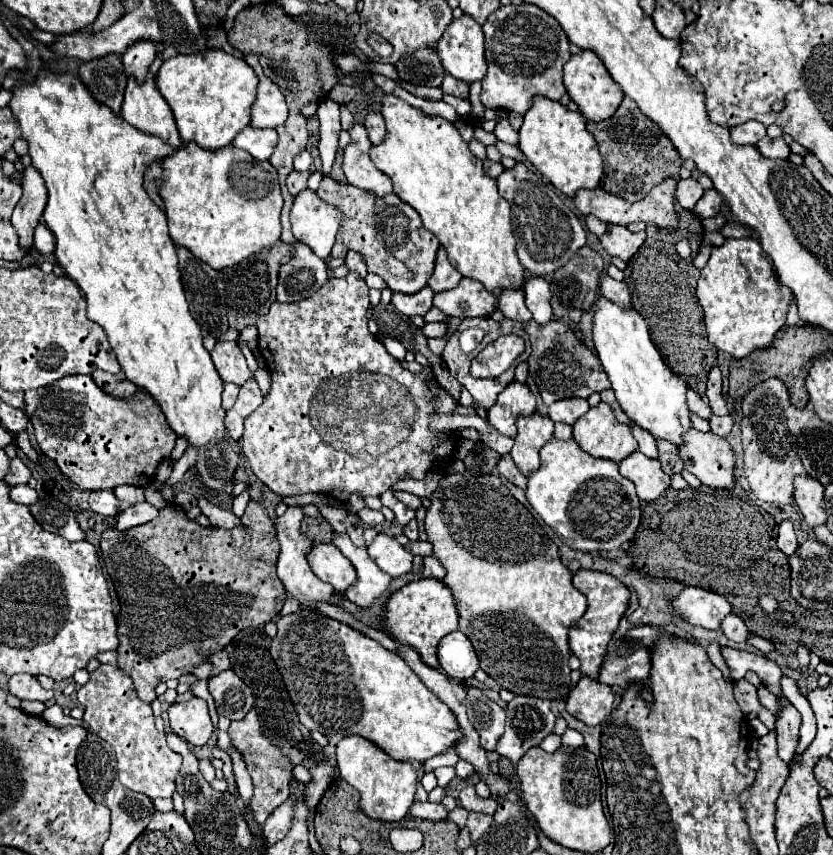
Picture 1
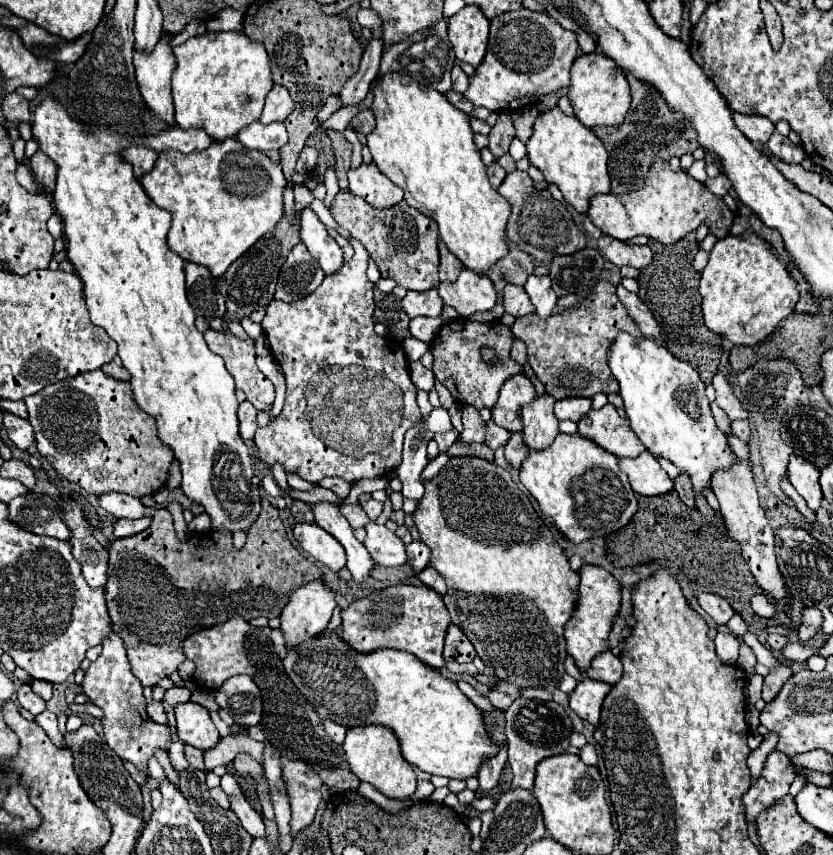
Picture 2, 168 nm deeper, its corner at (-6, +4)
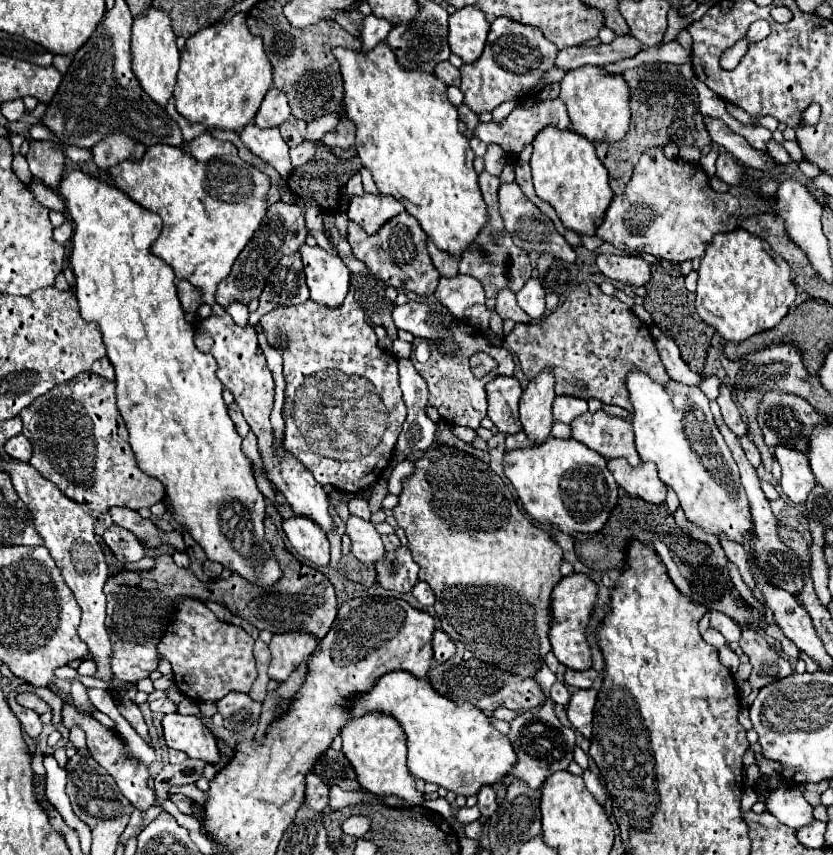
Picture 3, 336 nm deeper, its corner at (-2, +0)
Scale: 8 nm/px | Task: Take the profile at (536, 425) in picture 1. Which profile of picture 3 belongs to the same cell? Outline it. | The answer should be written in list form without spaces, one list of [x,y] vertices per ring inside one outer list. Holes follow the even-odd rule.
[[[543,369],[537,377],[529,381],[519,403],[519,415],[521,415],[519,419],[523,431],[535,445],[543,443],[551,435],[551,425],[553,425],[551,403],[555,399],[553,385],[555,385],[553,371]]]

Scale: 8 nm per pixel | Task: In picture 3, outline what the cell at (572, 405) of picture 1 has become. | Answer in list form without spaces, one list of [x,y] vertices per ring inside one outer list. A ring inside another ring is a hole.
[[[559,395],[553,401],[553,417],[555,417],[555,421],[561,421],[561,423],[571,423],[575,417],[583,415],[585,411],[587,411],[587,401],[579,399],[579,397]]]

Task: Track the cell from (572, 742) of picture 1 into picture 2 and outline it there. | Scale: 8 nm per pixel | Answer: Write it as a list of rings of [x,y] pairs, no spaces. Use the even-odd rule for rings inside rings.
[[[587,743],[587,745],[581,747],[579,757],[583,759],[585,765],[597,765],[597,751],[595,751],[595,747],[591,743]]]

